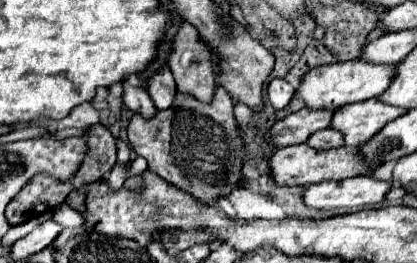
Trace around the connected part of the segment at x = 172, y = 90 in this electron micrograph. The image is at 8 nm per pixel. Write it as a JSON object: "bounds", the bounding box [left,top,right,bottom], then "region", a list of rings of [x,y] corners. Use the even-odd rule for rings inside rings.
{"bounds":[146,67,176,109],"region":[[[162,67],[154,77],[150,77],[146,91],[150,93],[158,109],[170,109],[174,103],[174,95],[176,95],[176,83],[172,79],[170,69]]]}

